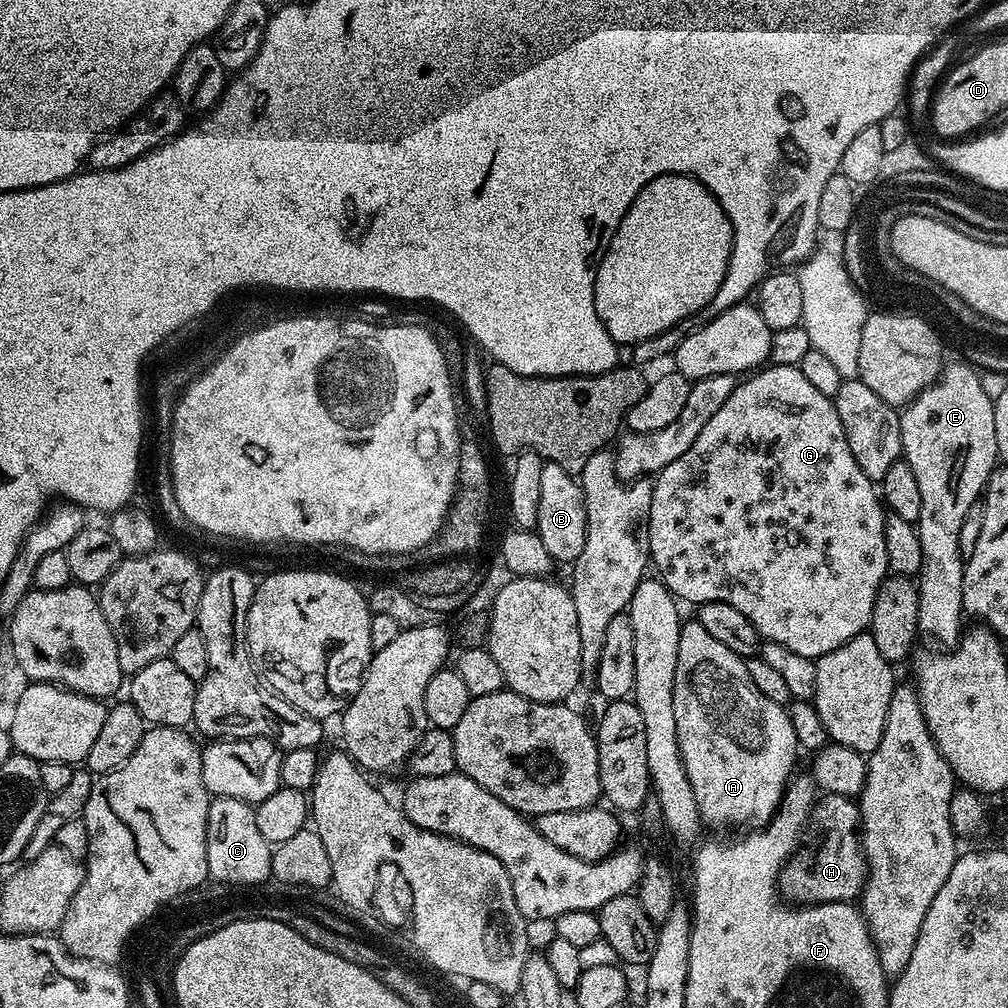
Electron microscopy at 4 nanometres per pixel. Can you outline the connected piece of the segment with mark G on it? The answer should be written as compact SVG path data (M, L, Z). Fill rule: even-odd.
M772 364L741 379L735 390L724 399L722 406L718 406L716 413L706 422L706 426L702 426L692 445L655 473L651 483L652 501L648 504L646 513L647 555L650 557L651 567L656 567L655 575L673 596L681 601L689 600L692 606L699 606L710 600L730 602L730 606L735 606L741 614L750 618L764 640L773 640L794 650L794 654L809 658L837 648L871 625L878 586L889 575L884 538L886 508L877 485L869 476L862 474L862 466L858 466L858 462L854 462L854 454L850 454L850 442L846 442L846 432L842 430L842 420L838 418L833 397L817 390L802 375L799 366Z

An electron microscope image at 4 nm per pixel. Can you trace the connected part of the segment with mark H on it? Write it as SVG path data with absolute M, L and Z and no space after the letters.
M825 792L817 795L811 819L820 820L828 833L813 852L797 851L780 867L778 891L785 901L805 903L848 902L857 895L862 884L862 853L860 851L860 810L851 796Z

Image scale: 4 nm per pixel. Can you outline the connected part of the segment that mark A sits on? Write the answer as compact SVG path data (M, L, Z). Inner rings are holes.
M695 618L689 619L689 624L687 621L681 623L680 626L678 656L674 666L672 702L674 730L676 731L678 750L680 751L680 761L690 784L690 790L694 796L700 820L705 825L713 824L714 827L720 828L723 824L744 824L747 820L758 819L759 816L764 816L763 818L771 817L780 805L780 799L794 770L792 769L792 759L796 756L796 728L788 721L788 716L784 713L786 711L785 705L778 702L770 702L770 698L766 698L766 694L762 694L762 690L758 690L754 686L754 682L750 682L750 674L744 668L744 660L740 655L734 650L727 648L722 642L718 642L718 638L714 638L709 634Z

